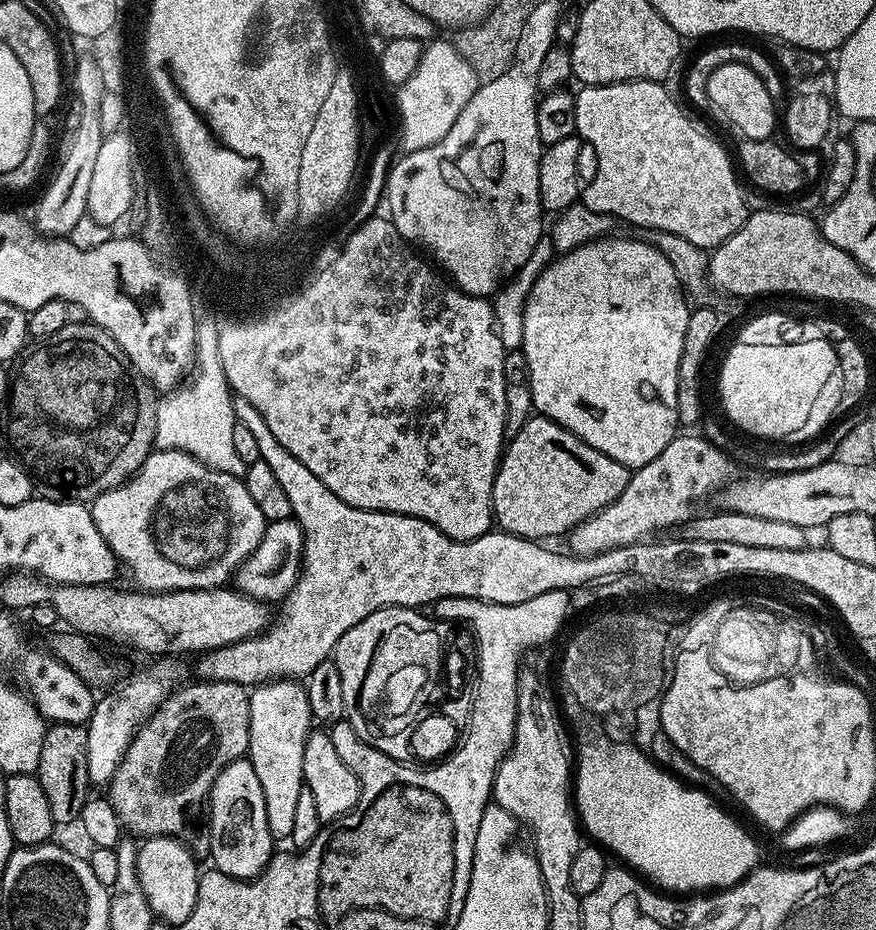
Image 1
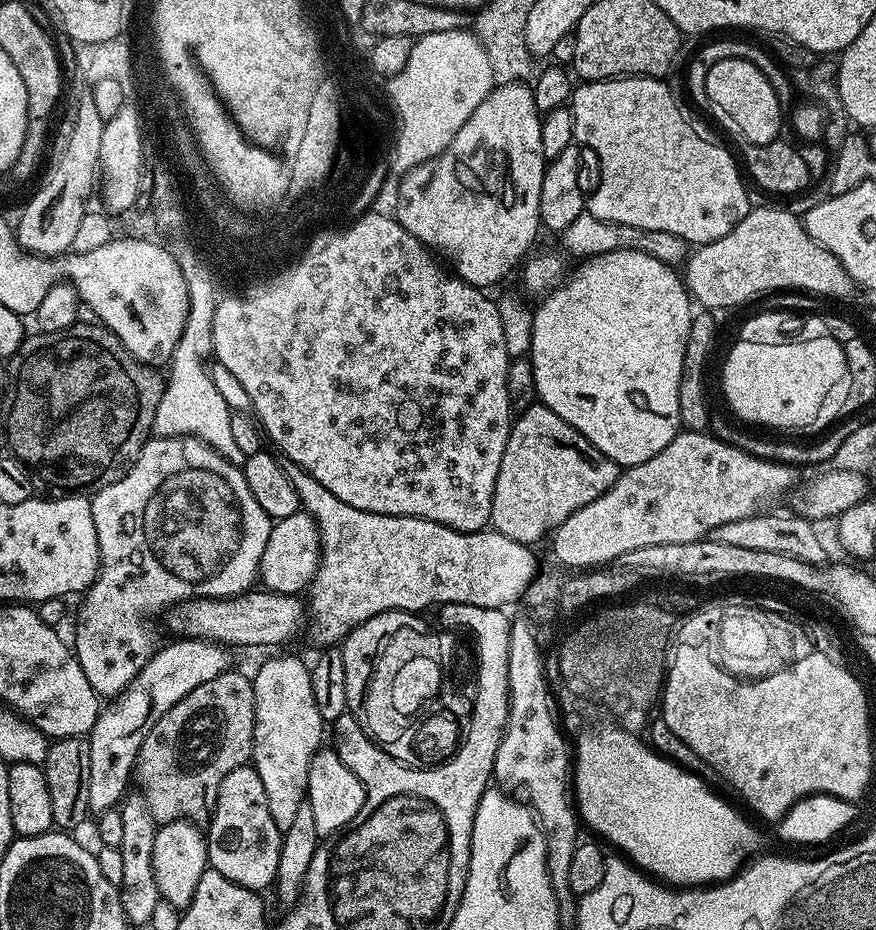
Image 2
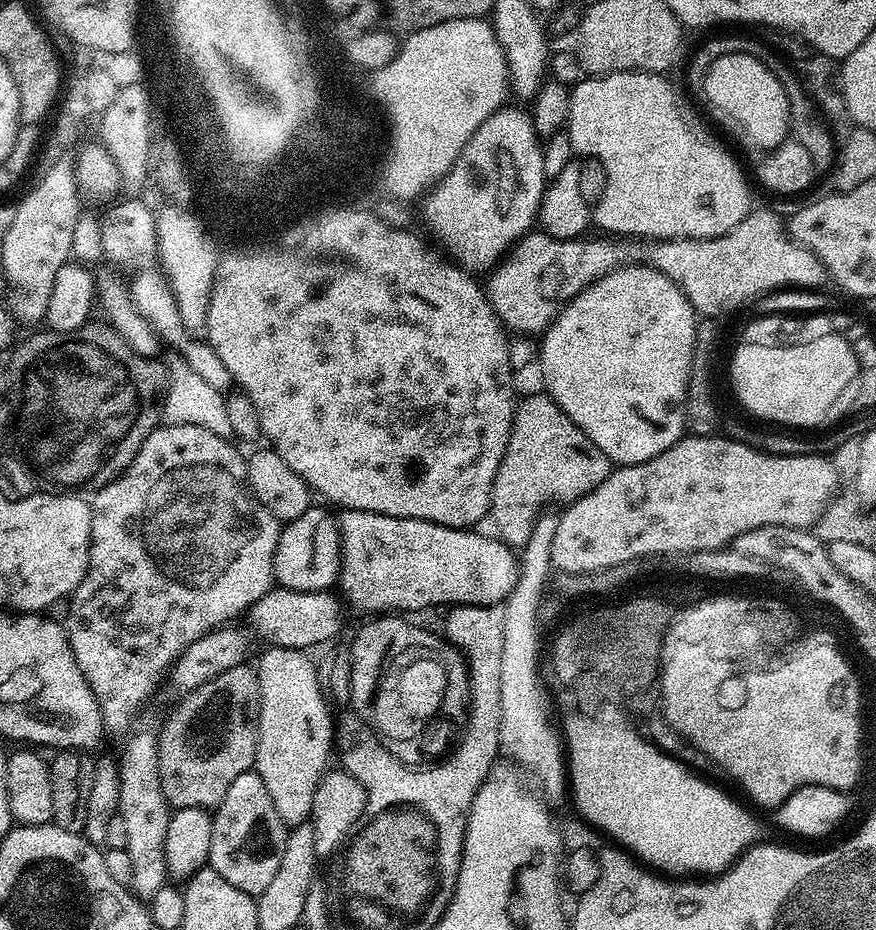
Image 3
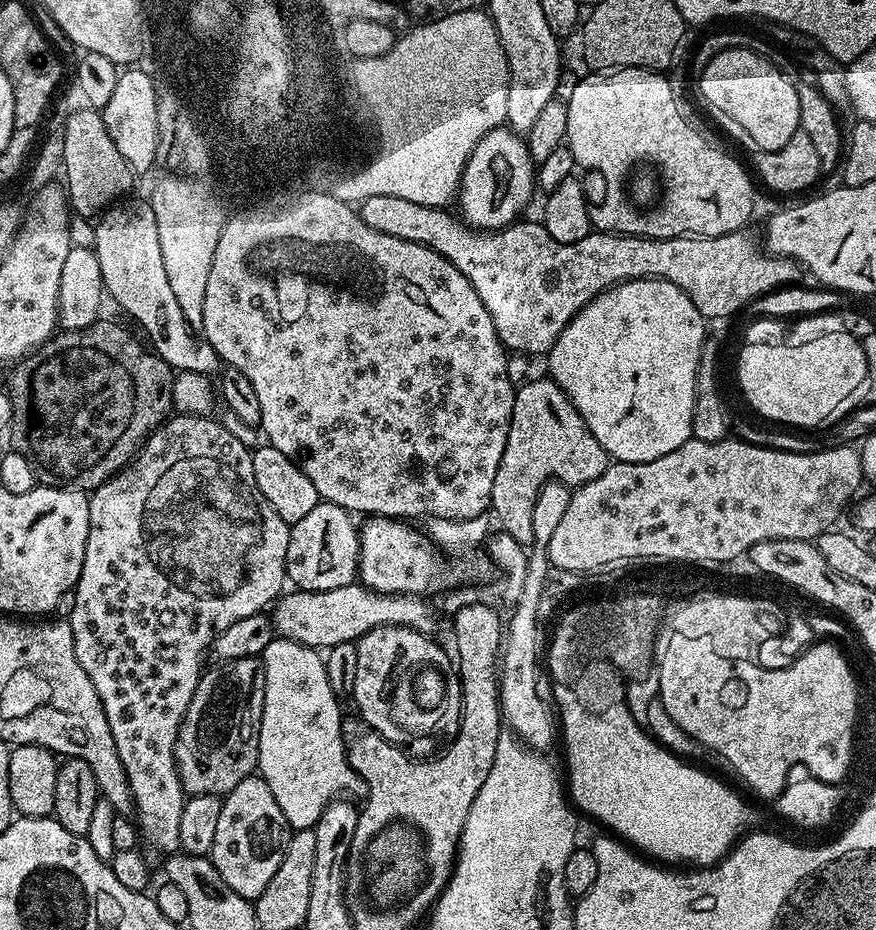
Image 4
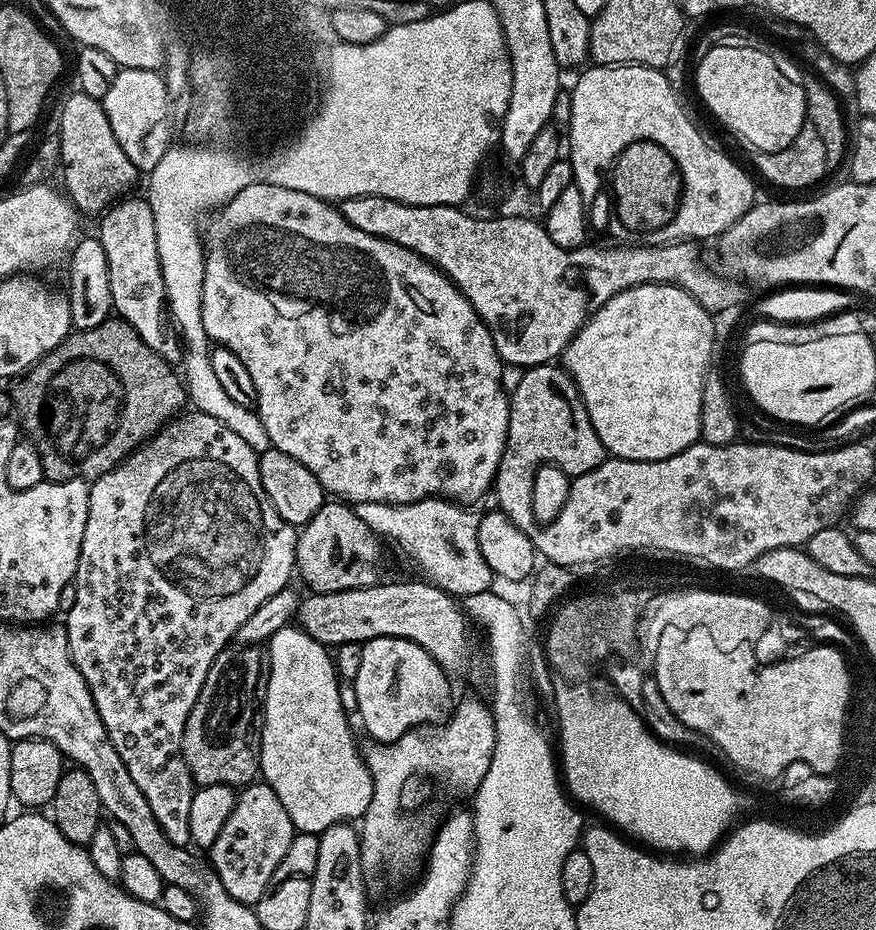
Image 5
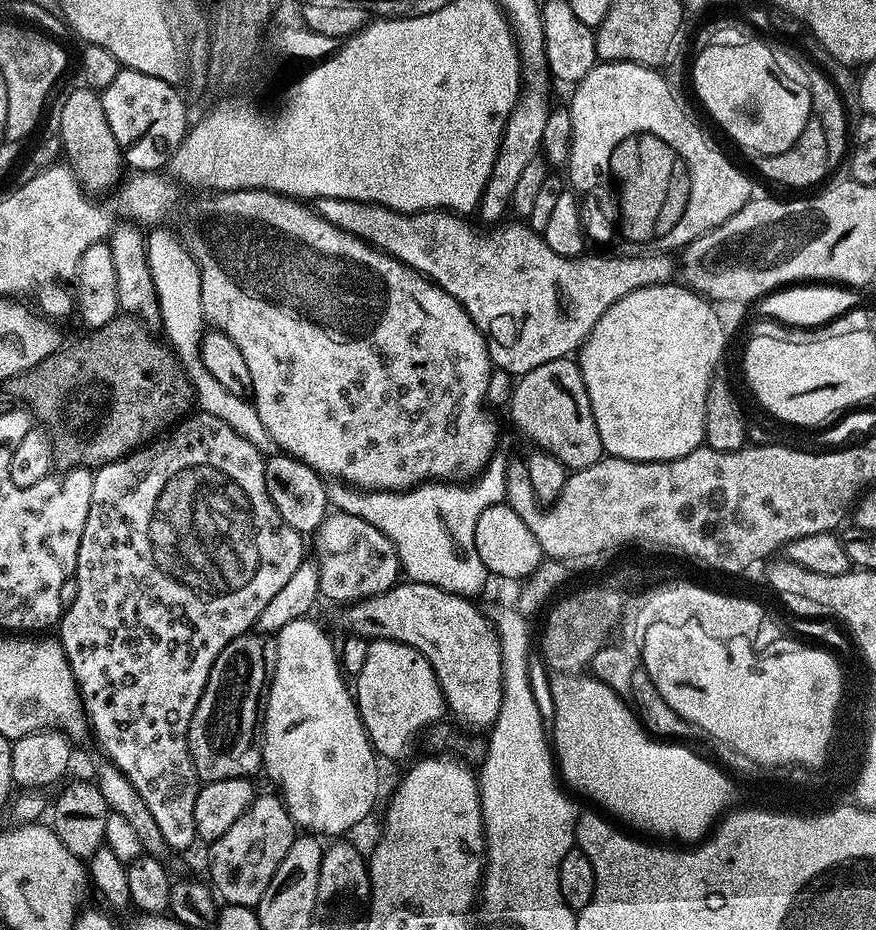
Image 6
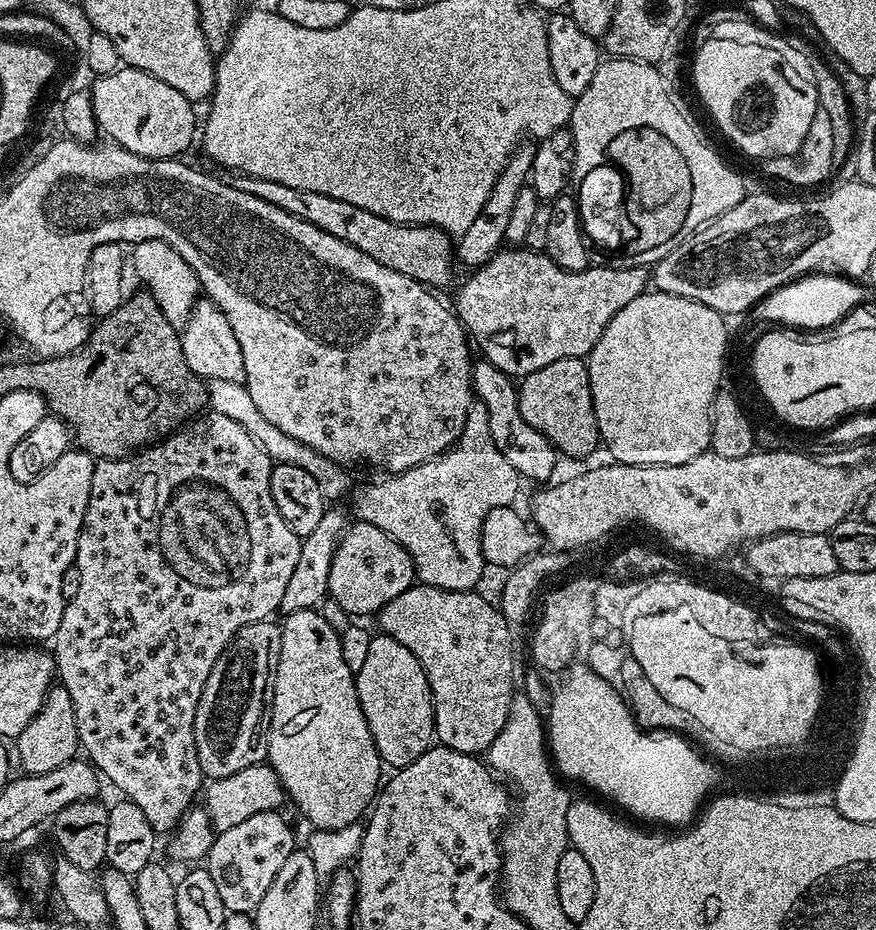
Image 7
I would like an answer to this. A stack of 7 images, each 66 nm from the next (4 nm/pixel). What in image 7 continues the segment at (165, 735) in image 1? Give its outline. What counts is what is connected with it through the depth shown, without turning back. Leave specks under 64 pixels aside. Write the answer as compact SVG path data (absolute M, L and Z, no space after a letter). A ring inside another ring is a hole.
M271 619L242 626L214 662L194 714L194 742L201 773L209 781L230 778L251 764L265 763L273 672L282 650L281 625Z

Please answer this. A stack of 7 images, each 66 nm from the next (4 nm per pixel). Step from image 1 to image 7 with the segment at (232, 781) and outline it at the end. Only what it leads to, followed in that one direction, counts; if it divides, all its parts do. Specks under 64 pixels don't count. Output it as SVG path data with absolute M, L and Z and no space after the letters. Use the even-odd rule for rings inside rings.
M276 810L253 814L246 818L246 822L230 826L230 830L215 833L206 857L206 867L210 878L214 878L218 885L225 913L255 913L258 902L262 902L262 898L266 898L266 890L270 890L270 882L274 882L274 874L282 870L286 858L290 858L297 847L291 826L280 814Z

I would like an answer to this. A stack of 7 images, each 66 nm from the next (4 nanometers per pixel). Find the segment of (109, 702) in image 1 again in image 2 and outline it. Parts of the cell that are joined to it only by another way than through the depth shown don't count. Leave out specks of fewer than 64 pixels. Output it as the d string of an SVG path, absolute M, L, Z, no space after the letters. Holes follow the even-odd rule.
M176 638L173 644L157 649L150 662L134 678L134 682L109 706L101 707L100 717L94 722L86 739L90 746L90 802L88 811L92 814L108 812L123 801L129 791L128 780L133 779L136 759L146 734L190 690L198 690L202 682L218 678L218 674L233 667L232 656L227 647L213 640Z

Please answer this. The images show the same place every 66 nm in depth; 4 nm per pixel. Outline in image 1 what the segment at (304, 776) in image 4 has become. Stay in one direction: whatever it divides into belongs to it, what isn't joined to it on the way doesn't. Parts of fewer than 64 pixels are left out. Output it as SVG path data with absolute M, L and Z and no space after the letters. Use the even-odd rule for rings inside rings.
M295 679L274 680L253 687L250 692L250 742L246 759L258 774L262 798L266 798L266 822L270 822L273 837L291 837L294 830L294 810L298 794L304 787L302 752L306 738L313 731L314 721L306 687Z

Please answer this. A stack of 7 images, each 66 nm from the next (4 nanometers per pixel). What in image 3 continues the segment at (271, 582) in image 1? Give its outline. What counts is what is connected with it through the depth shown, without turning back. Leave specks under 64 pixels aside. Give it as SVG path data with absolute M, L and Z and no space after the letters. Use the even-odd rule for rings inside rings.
M310 507L302 518L294 518L281 527L272 571L279 587L299 592L323 592L337 583L341 558L340 526L337 517L331 516L327 512L329 509L324 508Z

